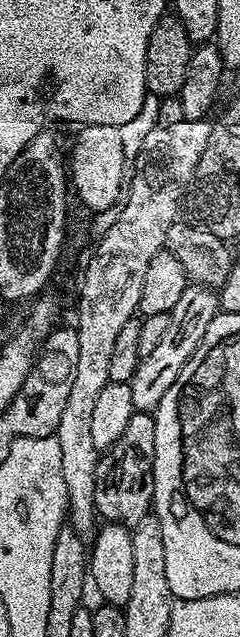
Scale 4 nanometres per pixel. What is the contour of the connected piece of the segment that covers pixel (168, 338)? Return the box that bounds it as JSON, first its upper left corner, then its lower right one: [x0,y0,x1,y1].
[130,285,220,412]

